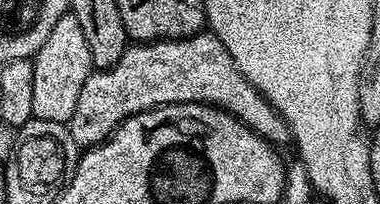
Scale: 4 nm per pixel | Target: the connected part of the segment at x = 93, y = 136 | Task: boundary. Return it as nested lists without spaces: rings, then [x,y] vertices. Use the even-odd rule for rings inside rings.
[[[211,33],[193,35],[190,39],[157,39],[155,43],[133,42],[125,47],[122,57],[118,57],[114,66],[93,70],[86,85],[82,85],[82,93],[78,93],[78,105],[74,105],[74,113],[66,126],[77,147],[96,147],[115,131],[119,123],[126,121],[131,115],[150,111],[154,107],[164,107],[168,103],[204,103],[207,107],[229,111],[251,131],[257,131],[267,143],[273,145],[281,145],[280,143],[289,142],[290,139],[288,122],[268,104],[258,88],[250,85],[238,65],[234,65],[234,57],[226,53],[226,45],[222,45],[222,41],[218,41],[218,37]]]

